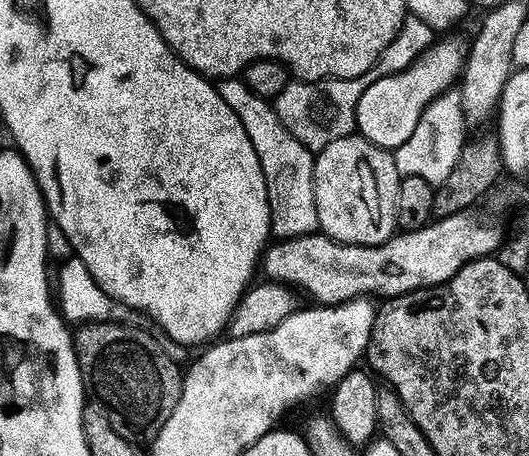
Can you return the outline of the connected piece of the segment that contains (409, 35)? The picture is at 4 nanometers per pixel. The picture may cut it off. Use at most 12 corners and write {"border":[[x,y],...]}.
{"border":[[405,16],[370,71],[345,81],[292,79],[278,119],[313,151],[353,136],[370,83],[401,73],[434,30]]}

